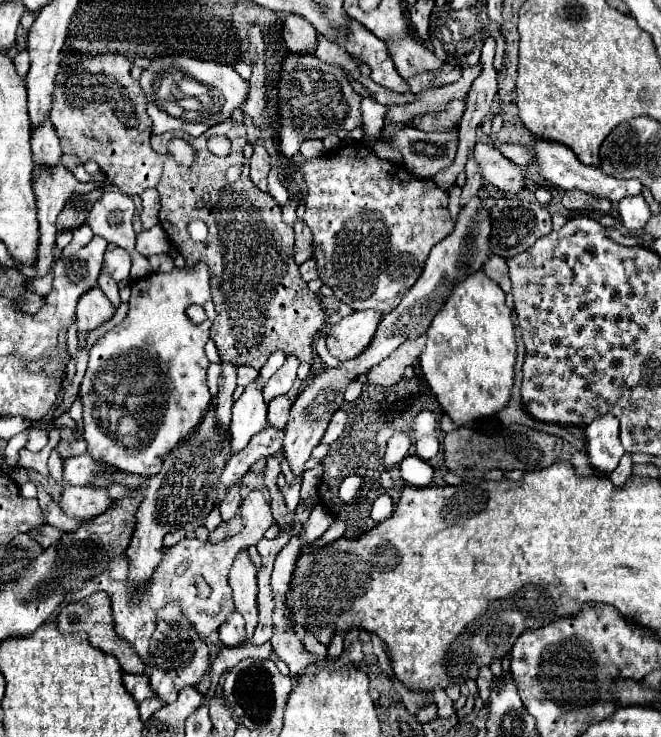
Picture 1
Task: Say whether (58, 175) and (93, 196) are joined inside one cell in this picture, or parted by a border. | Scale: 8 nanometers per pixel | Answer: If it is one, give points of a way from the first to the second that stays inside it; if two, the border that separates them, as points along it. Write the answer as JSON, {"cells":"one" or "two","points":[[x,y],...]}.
{"cells":"two","points":[[59,232],[56,227],[56,221],[60,211],[67,204],[68,199],[72,195],[90,191]]}

